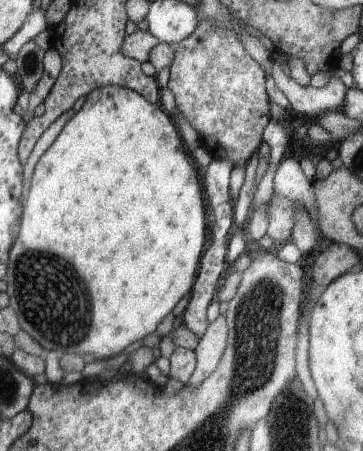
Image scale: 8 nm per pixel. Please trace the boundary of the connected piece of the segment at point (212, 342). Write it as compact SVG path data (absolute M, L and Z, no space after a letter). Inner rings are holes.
M221 314L208 325L207 331L202 335L194 350L198 358L198 366L191 376L190 387L200 386L217 369L227 345L228 333L229 328L225 314Z

